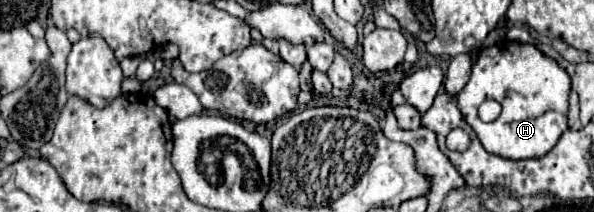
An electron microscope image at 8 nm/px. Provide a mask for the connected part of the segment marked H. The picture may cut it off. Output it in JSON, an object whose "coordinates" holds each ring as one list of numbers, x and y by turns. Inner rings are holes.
{"coordinates":[[500,41,492,47,484,47,478,55,478,61,472,65,472,75,466,87,458,95,458,107,462,111,462,117,466,123,476,131,480,143,486,151,506,157,506,159,532,159,546,155,560,139,560,135,566,131,566,115,568,115,568,97,570,97,572,81,568,71,558,65,556,59,542,53,532,43,516,43,516,41],[484,99,494,99,502,105,502,113,496,121,484,123,478,117,478,107]]}

